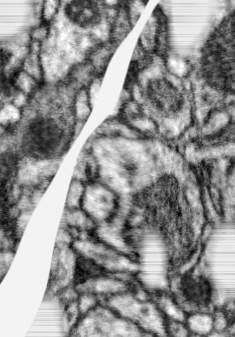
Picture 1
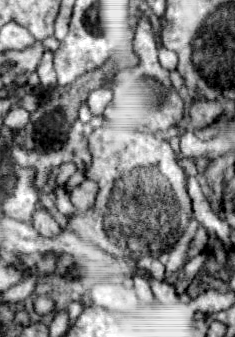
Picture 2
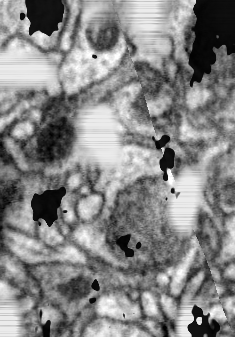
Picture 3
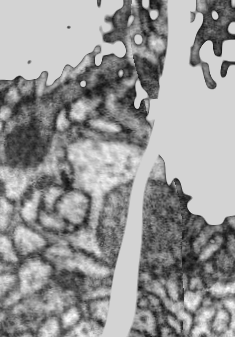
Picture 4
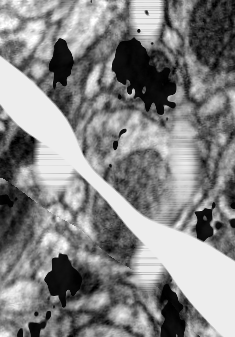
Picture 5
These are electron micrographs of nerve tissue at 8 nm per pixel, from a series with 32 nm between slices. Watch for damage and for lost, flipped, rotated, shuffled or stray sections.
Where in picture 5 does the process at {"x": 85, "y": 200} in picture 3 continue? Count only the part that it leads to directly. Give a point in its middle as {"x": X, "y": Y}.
{"x": 76, "y": 194}

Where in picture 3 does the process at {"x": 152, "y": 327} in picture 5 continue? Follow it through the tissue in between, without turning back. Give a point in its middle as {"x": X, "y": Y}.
{"x": 111, "y": 304}

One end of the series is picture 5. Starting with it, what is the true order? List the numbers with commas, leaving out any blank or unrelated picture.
5, 1, 4, 2, 3

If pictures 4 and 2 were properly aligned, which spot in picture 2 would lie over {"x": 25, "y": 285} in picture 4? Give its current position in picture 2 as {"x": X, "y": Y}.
{"x": 41, "y": 274}

